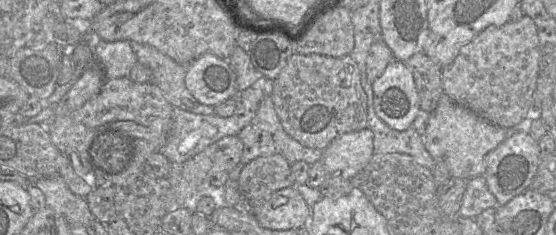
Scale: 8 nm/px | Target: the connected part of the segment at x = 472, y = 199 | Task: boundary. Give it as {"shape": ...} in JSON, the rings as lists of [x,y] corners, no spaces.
{"shape":[[[484,176],[467,180],[467,186],[462,197],[459,216],[475,218],[488,208],[496,208],[497,199],[489,191]]]}

